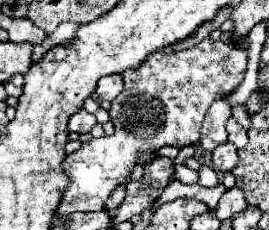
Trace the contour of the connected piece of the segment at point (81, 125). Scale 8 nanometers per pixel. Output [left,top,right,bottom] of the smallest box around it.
[68,108,96,134]

